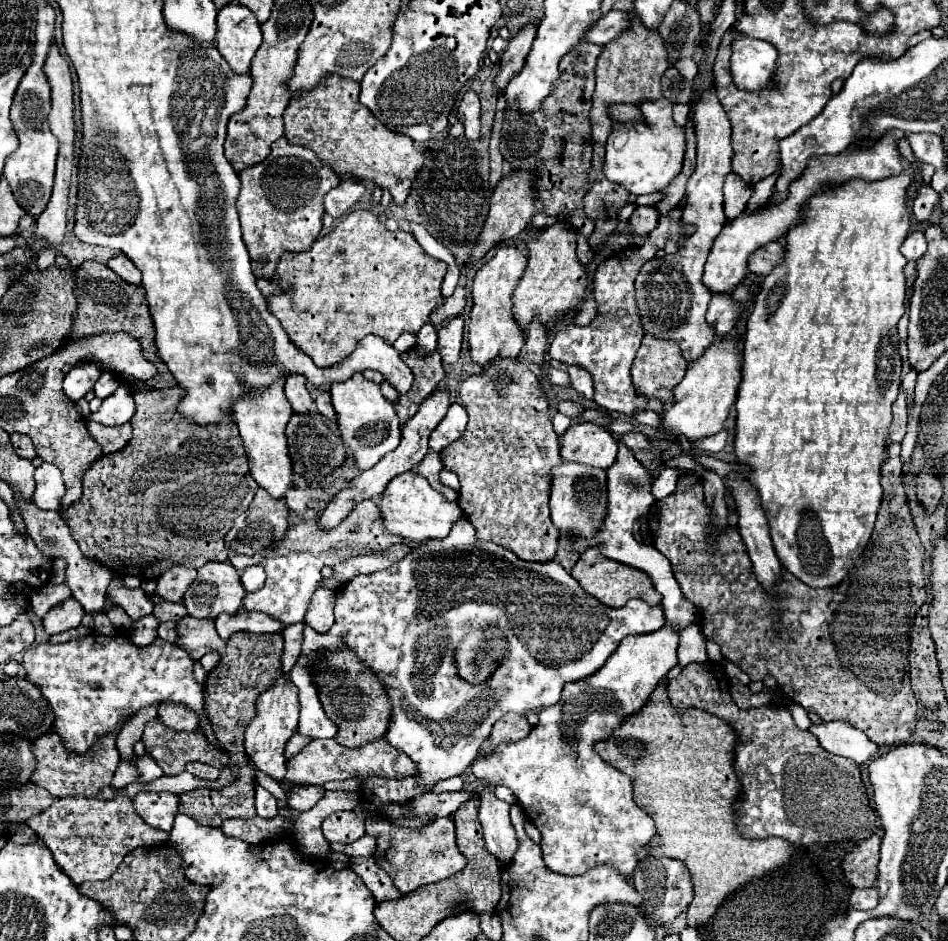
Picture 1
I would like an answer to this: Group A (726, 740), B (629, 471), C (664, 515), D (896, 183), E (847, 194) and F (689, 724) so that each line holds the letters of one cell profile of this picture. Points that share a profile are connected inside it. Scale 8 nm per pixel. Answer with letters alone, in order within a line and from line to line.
A F
B
C
D E

